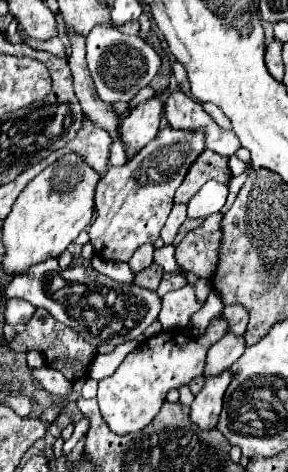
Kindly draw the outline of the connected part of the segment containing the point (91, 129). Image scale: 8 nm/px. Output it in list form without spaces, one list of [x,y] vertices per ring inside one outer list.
[[[84,116],[84,128],[80,128],[80,134],[76,134],[76,138],[68,142],[68,146],[64,146],[60,154],[68,154],[68,152],[80,154],[98,174],[104,174],[108,166],[110,144],[112,144],[110,134]]]

